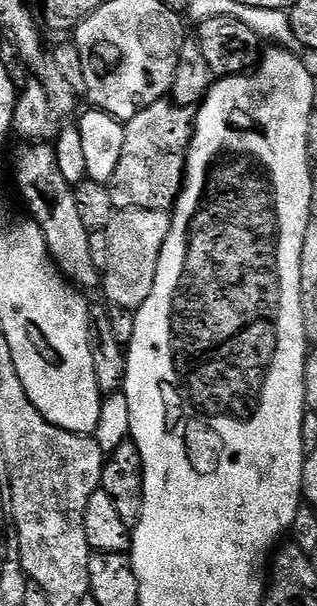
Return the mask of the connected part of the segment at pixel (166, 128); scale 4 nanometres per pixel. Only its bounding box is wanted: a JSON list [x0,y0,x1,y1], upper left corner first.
[109,98,196,212]

